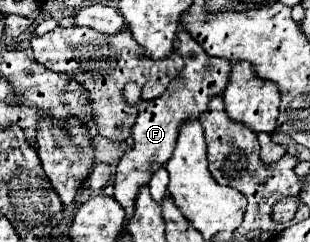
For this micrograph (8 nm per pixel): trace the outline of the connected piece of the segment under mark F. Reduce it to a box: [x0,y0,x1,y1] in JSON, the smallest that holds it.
[114,28,232,218]

